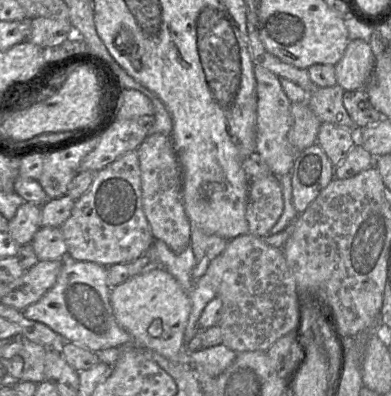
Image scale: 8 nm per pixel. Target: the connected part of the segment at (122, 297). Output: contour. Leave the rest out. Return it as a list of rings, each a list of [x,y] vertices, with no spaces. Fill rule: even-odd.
[[[151,260],[141,273],[113,287],[110,301],[118,325],[130,334],[135,345],[151,349],[174,363],[190,364],[191,353],[185,349],[184,331],[191,302],[166,269]]]

